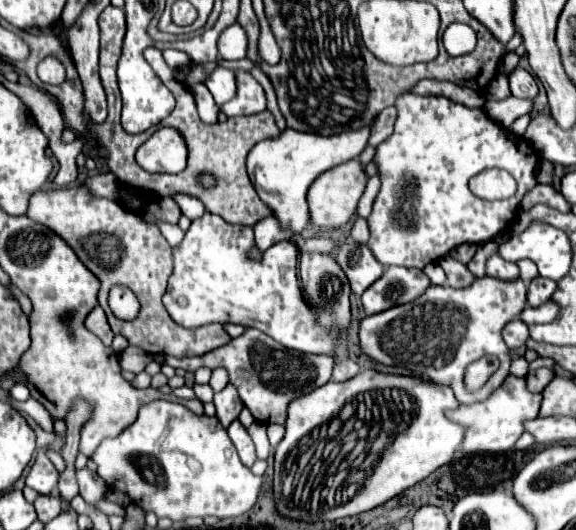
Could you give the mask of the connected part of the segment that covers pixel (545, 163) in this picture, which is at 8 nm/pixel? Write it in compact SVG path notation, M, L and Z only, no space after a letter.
M541 158L537 178L539 178L539 182L541 182L541 184L553 184L553 162L549 162L549 160L543 160L543 158Z

